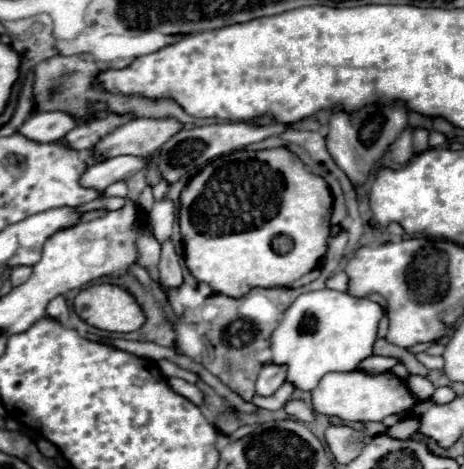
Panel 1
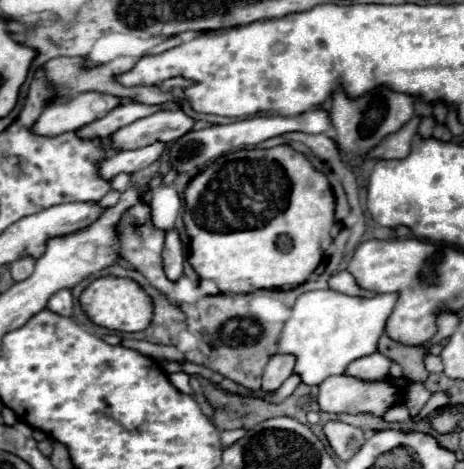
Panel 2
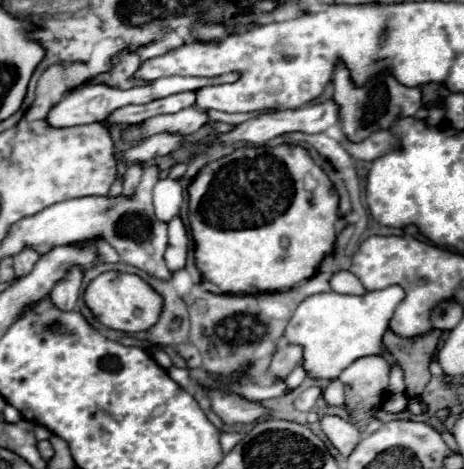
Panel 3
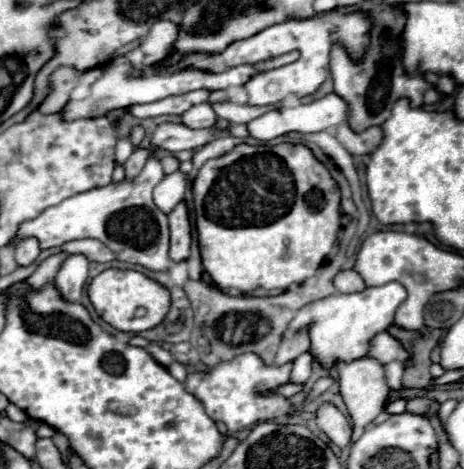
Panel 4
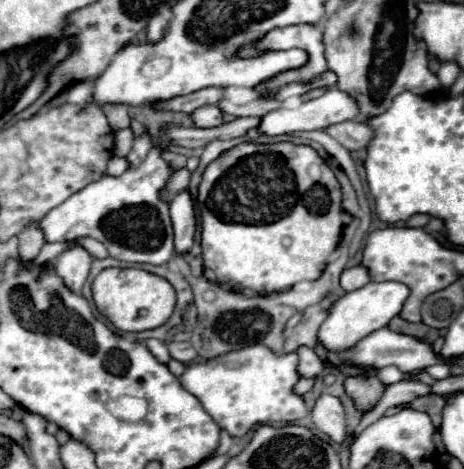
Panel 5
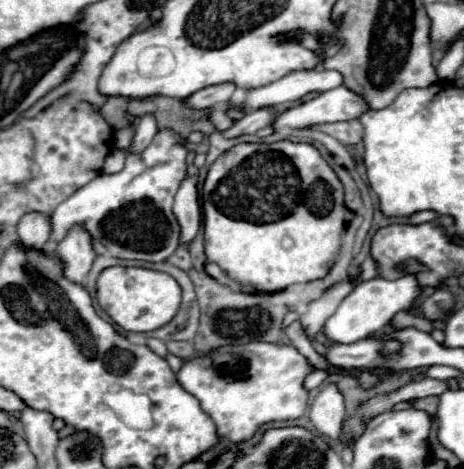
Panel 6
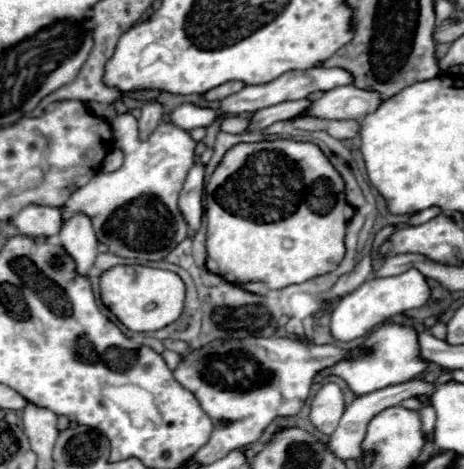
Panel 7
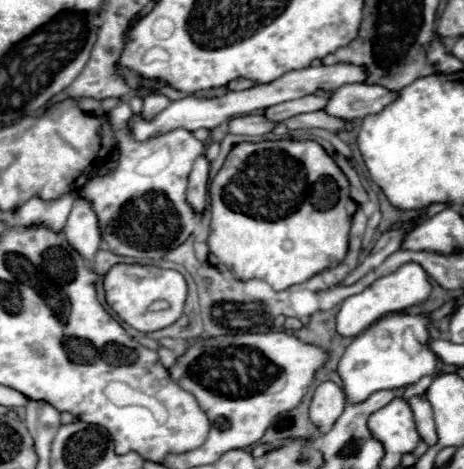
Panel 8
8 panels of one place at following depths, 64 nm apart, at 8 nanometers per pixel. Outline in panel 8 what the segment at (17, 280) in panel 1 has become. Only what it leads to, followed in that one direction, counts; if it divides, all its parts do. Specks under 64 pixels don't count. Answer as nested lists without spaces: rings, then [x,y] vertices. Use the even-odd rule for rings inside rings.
[[[76,192],[62,194],[56,200],[44,200],[40,196],[32,196],[20,206],[20,224],[52,224],[52,228],[64,228],[68,214],[72,210]]]

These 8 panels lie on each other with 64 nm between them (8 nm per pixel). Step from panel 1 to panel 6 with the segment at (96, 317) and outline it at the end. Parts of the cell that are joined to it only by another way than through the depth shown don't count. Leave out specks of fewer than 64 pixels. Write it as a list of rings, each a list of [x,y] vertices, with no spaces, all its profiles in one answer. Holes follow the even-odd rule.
[[[112,266],[106,268],[96,284],[98,292],[98,304],[104,312],[110,314],[110,318],[120,324],[124,330],[130,332],[152,332],[168,324],[182,302],[182,288],[180,284],[166,272],[156,272],[148,268],[124,268],[124,266]]]

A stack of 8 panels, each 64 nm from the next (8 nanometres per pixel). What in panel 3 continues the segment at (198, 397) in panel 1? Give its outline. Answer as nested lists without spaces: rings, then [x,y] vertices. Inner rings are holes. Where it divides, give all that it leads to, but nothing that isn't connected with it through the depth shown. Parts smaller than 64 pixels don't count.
[[[170,366],[168,368],[168,374],[174,382],[178,382],[182,388],[188,388],[190,386],[190,376],[188,376],[188,370],[186,368],[178,368],[178,366]]]

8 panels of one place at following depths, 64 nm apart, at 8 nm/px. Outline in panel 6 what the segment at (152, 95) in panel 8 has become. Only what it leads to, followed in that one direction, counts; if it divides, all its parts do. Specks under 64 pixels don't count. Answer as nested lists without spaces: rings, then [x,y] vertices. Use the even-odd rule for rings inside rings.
[[[144,114],[140,118],[140,122],[136,124],[136,134],[134,134],[134,140],[132,140],[132,148],[136,148],[136,152],[140,152],[140,148],[146,148],[152,142],[156,132],[158,132],[158,128],[156,128],[154,114]]]

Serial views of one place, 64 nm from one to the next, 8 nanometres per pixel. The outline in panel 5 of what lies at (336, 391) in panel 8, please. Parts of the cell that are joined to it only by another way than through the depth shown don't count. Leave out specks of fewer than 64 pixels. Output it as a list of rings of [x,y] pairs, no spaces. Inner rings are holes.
[[[322,394],[322,396],[316,400],[310,416],[312,416],[314,426],[316,426],[320,432],[328,434],[334,442],[344,442],[344,438],[346,438],[344,406],[342,406],[342,402],[340,402],[336,396],[332,396],[332,394]]]

